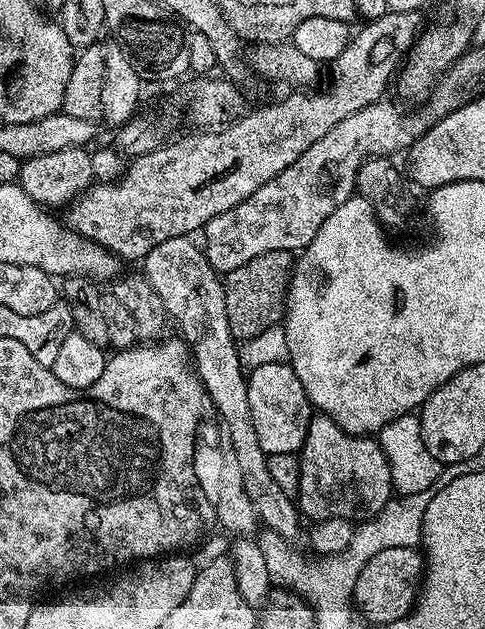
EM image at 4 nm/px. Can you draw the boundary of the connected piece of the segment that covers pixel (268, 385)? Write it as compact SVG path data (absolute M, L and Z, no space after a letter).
M269 362L268 365L249 369L248 410L252 410L252 427L257 441L267 456L297 453L301 449L310 425L312 405L296 378L296 370L289 362Z

